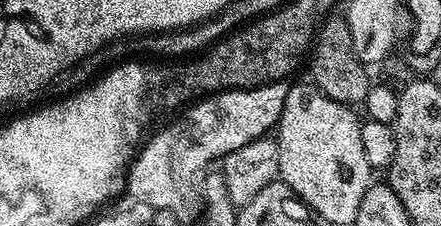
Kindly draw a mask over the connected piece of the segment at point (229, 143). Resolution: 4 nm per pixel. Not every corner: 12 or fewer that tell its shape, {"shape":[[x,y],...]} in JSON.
{"shape":[[290,85],[206,98],[198,131],[221,159],[273,130]]}

